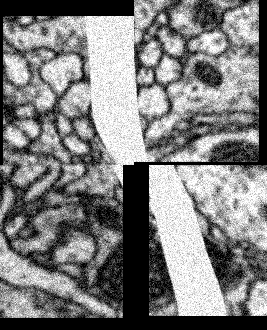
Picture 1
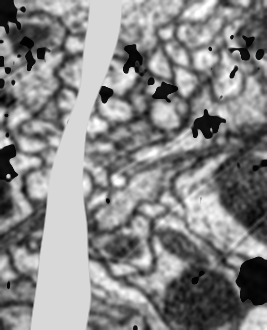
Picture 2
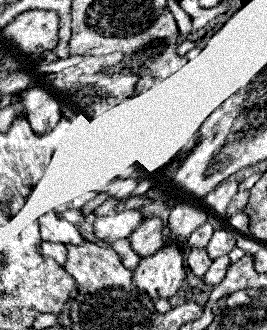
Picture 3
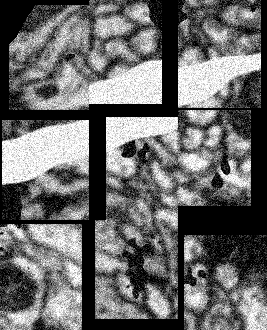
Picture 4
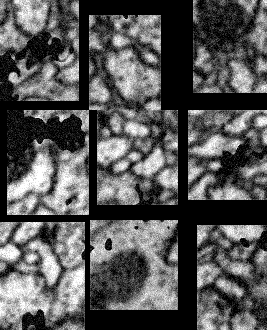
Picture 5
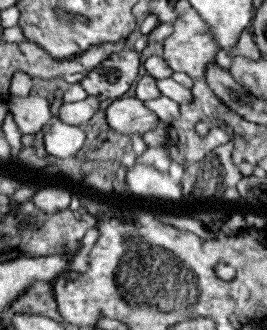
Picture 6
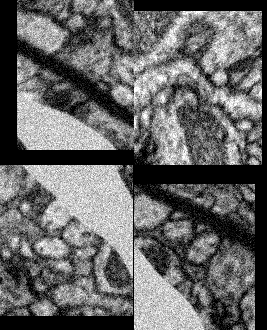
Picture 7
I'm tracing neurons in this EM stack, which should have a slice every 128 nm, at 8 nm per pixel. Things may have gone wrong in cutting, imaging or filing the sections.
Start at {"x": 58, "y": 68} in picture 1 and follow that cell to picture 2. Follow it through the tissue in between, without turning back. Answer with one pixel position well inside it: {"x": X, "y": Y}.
{"x": 73, "y": 45}

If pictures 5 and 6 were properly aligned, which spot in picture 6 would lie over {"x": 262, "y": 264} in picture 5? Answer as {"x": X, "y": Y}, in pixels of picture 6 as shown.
{"x": 33, "y": 228}

